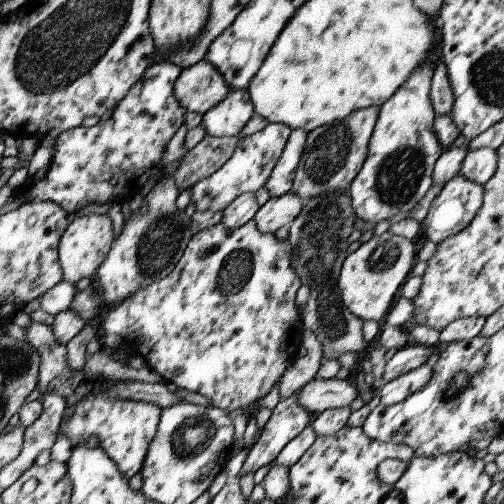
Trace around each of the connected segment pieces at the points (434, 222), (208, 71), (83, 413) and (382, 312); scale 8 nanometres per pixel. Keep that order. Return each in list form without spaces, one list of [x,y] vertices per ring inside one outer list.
[[[460,174],[445,183],[440,193],[432,200],[428,214],[421,224],[423,236],[435,243],[442,242],[446,238],[462,232],[464,228],[468,228],[468,224],[478,214],[484,198],[483,186]]]
[[[202,60],[183,69],[180,77],[175,82],[174,94],[179,103],[184,102],[184,110],[206,114],[208,110],[212,109],[212,106],[220,104],[230,94],[230,90],[230,86],[222,78],[220,71],[215,66],[212,66],[211,62]]]
[[[104,390],[98,394],[90,392],[72,408],[72,414],[64,416],[59,432],[70,440],[72,446],[76,446],[82,438],[96,435],[100,440],[99,446],[116,463],[120,474],[130,479],[143,469],[148,449],[158,432],[162,412],[162,407],[157,403],[110,398]]]
[[[389,231],[373,236],[368,242],[361,244],[344,259],[339,274],[338,288],[344,306],[360,320],[374,320],[382,324],[398,298],[399,289],[411,276],[416,254],[416,248],[409,239]]]

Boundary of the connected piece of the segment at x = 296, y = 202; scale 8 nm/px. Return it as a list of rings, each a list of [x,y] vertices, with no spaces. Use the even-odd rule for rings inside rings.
[[[288,191],[278,198],[270,197],[254,215],[254,222],[264,233],[276,232],[278,228],[290,224],[302,212],[302,199]]]

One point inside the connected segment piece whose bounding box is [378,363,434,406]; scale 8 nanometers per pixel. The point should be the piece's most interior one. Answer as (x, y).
(397, 390)

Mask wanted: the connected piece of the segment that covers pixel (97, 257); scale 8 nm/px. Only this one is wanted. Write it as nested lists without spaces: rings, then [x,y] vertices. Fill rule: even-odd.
[[[88,214],[75,216],[71,225],[66,228],[59,244],[59,260],[63,278],[75,285],[95,279],[100,265],[107,260],[110,244],[114,240],[112,222],[106,214]]]

